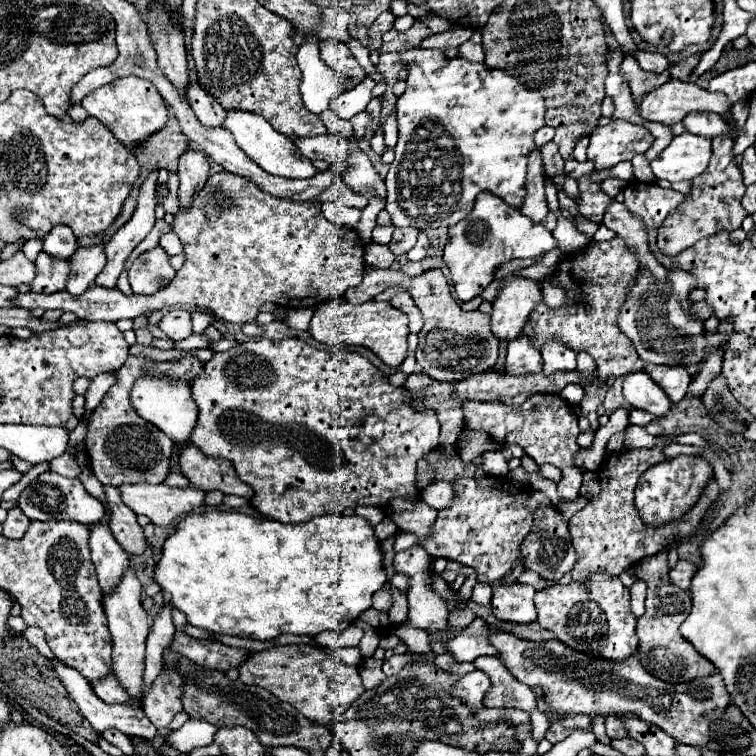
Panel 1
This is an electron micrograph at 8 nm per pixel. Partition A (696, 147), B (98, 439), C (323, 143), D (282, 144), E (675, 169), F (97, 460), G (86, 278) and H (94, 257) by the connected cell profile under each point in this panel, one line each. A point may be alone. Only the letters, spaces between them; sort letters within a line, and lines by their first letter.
A E
B F
C
D
G H

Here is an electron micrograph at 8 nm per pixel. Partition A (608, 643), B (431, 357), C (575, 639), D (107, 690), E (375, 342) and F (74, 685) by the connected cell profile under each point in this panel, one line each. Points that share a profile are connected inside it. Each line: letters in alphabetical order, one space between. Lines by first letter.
A C
B
D
E
F

